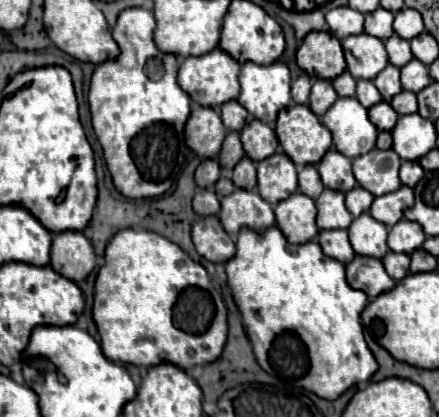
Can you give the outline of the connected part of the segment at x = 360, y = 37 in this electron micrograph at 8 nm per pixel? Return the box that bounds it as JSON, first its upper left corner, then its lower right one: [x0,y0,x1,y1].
[343,34,387,80]

